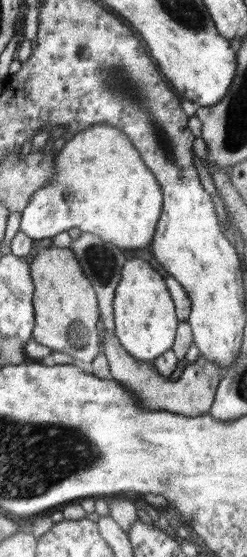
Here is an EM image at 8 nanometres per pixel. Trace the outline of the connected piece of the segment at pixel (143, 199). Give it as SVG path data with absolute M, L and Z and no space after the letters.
M92 124L77 132L56 155L56 172L47 186L37 190L20 216L20 231L32 240L52 238L58 233L78 228L82 232L96 234L102 240L114 244L123 251L150 246L159 217L163 210L163 193L152 171L146 168L140 153L126 133L112 125Z

